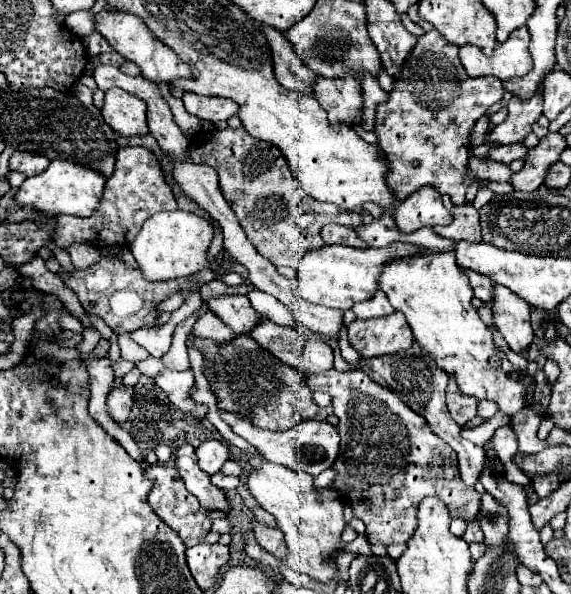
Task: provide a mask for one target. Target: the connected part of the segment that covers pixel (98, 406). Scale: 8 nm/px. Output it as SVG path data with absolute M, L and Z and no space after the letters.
M88 357L86 367L88 367L88 383L90 383L90 401L88 401L90 417L94 417L100 423L100 427L108 435L112 435L136 461L142 461L142 455L136 443L132 441L132 437L122 427L116 427L116 423L112 423L112 419L108 419L108 413L106 413L106 395L110 391L110 383L114 381L110 359Z

